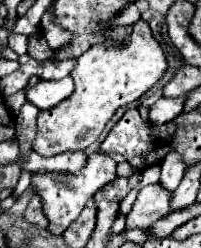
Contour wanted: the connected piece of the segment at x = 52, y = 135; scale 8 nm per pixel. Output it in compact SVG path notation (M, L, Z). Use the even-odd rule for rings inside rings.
M142 19L134 23L132 35L126 45L108 49L96 45L94 49L88 49L84 55L80 55L80 59L76 59L76 65L70 71L70 77L74 79L72 95L60 105L40 111L36 119L38 131L36 139L32 141L32 149L44 157L64 151L88 149L98 139L116 109L140 99L152 85L158 83L166 67L166 53L152 37L148 23Z

